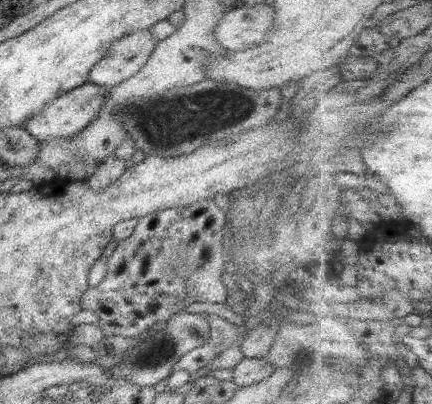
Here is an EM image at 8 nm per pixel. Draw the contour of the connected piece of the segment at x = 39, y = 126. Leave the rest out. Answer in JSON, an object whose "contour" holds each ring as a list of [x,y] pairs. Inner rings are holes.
{"contour":[[[87,81],[82,86],[59,96],[53,103],[45,105],[43,110],[27,119],[22,128],[41,142],[43,140],[75,138],[81,133],[81,130],[85,130],[86,126],[97,118],[97,114],[104,107],[105,95],[108,95],[108,92],[108,88]]]}

